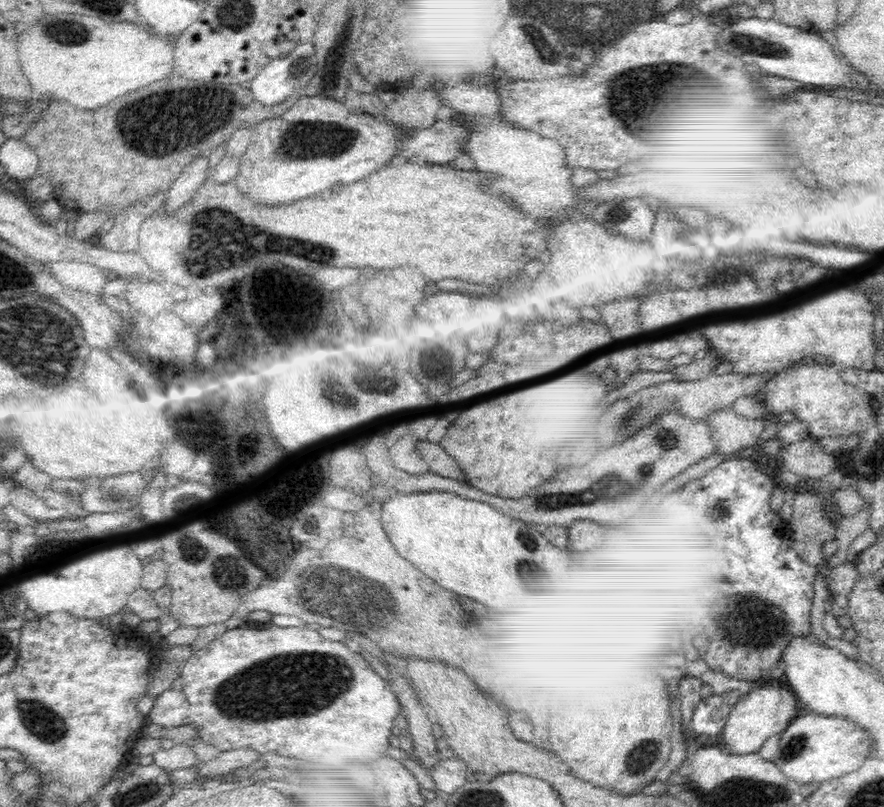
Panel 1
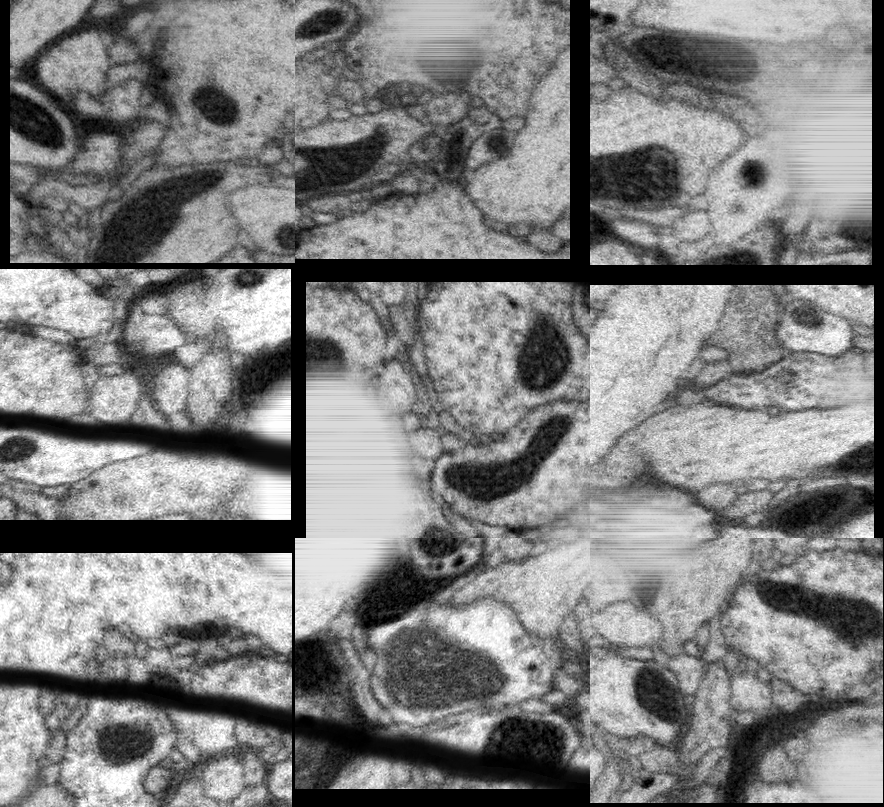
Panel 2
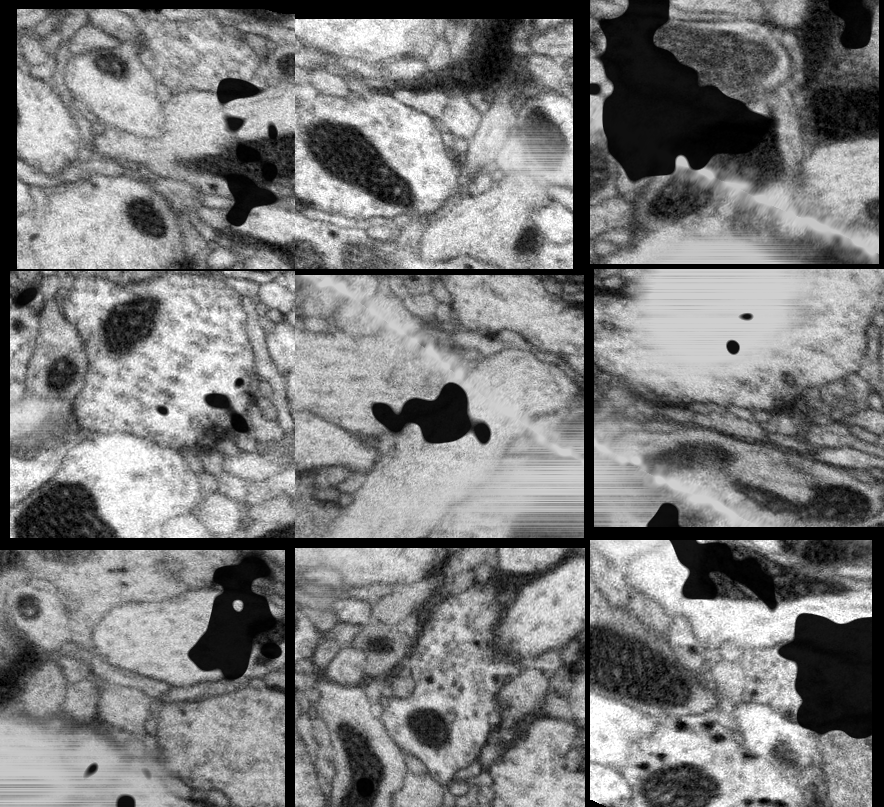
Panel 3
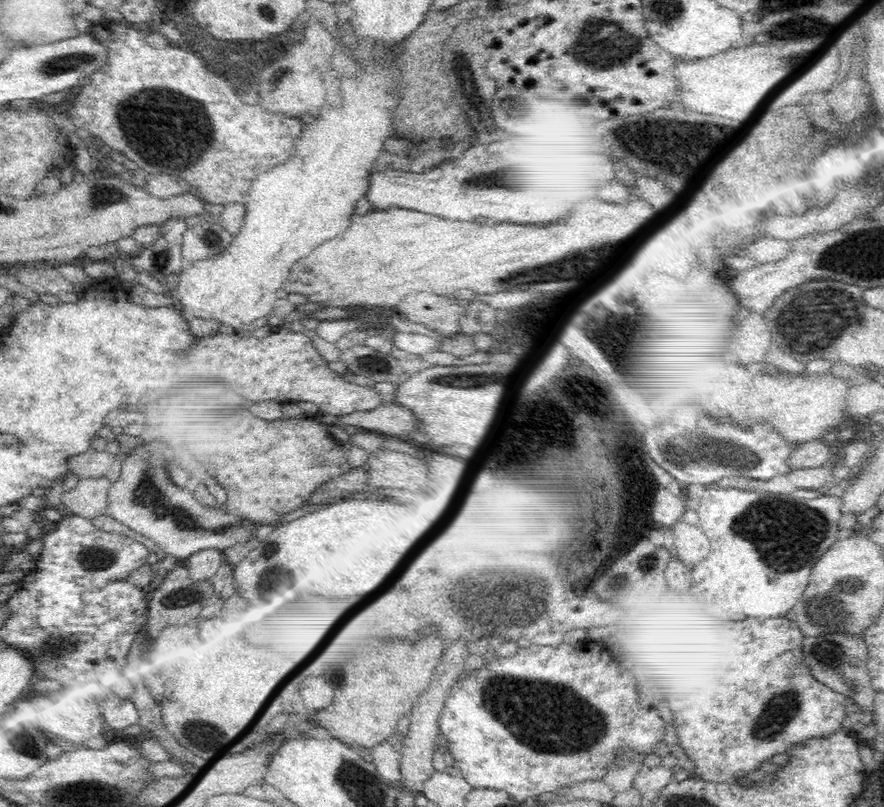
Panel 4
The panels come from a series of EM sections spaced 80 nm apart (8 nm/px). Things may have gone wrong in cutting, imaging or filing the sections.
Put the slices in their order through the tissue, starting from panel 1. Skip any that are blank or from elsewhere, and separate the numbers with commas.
1, 4, 3, 2

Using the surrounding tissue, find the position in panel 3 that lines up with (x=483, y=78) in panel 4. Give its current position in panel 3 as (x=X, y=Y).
(x=802, y=784)

